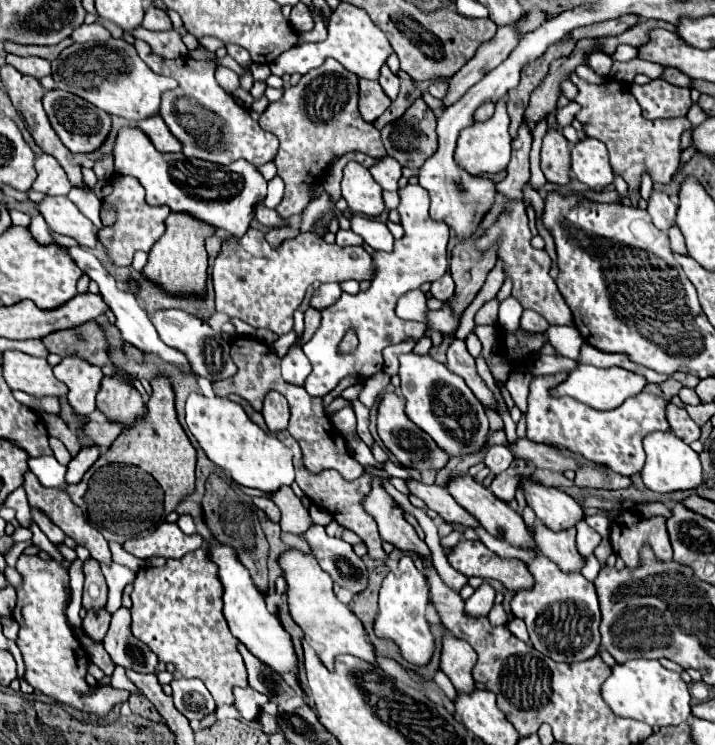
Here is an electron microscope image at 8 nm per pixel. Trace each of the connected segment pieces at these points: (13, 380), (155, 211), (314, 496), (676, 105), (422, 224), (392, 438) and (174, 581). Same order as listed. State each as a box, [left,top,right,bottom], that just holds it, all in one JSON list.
[[2,352,68,396],[98,176,170,266],[277,430,388,562],[630,80,692,120],[304,184,450,396],[378,392,450,472],[132,548,248,706]]

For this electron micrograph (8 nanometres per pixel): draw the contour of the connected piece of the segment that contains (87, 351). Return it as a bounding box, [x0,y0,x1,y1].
[42,320,110,366]

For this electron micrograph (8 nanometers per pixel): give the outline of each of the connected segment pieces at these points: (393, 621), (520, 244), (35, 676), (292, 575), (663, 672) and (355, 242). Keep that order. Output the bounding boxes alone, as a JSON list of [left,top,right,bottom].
[[376,554,434,664],[474,200,572,326],[12,554,130,718],[280,550,376,670],[602,660,690,726],[336,230,364,246]]

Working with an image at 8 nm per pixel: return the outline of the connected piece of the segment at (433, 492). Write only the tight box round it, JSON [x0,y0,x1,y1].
[406,480,478,526]

